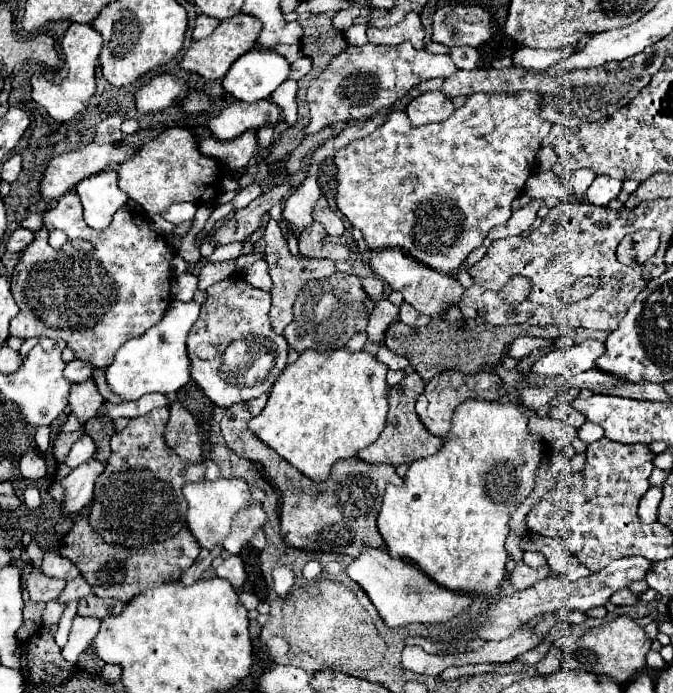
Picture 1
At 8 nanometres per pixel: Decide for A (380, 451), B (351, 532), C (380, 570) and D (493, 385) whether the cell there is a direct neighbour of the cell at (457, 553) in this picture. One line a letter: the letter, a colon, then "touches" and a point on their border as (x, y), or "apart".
A: touches (429, 455)
B: touches (381, 505)
C: touches (426, 573)
D: touches (463, 401)

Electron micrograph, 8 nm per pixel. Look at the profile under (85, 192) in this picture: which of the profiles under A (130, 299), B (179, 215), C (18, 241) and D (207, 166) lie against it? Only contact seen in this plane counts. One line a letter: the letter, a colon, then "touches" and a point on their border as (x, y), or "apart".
A: touches (84, 218)
B: apart
C: apart
D: touches (120, 186)

